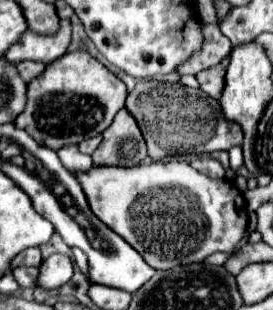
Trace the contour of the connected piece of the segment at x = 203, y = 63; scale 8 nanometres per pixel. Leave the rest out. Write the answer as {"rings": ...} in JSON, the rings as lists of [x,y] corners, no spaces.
{"rings":[[[203,24],[203,32],[205,32],[203,52],[199,52],[199,56],[193,56],[183,68],[179,68],[179,74],[193,74],[195,76],[201,70],[209,70],[209,68],[217,66],[231,52],[233,44],[221,34],[219,26]]]}

